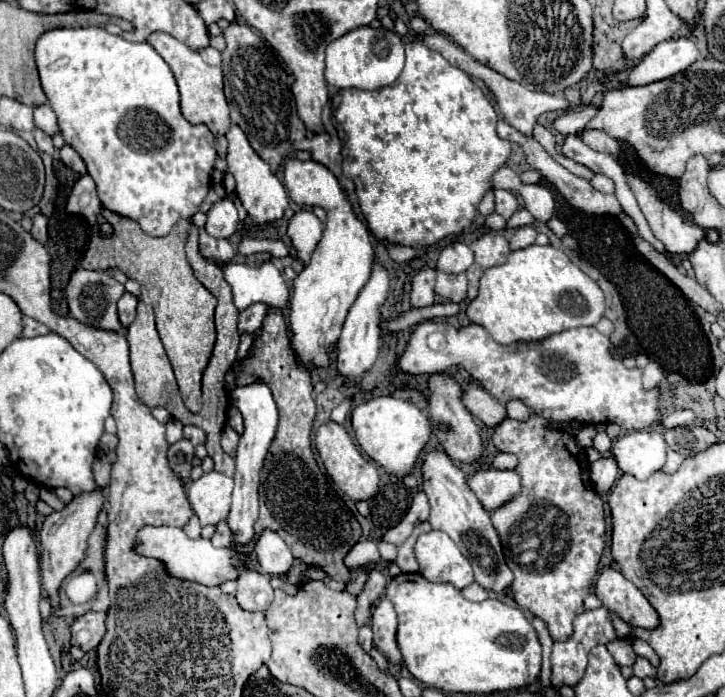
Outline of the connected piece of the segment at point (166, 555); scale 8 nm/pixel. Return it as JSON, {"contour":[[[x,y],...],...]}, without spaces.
{"contour":[[[146,525],[136,533],[134,551],[144,557],[152,557],[164,563],[168,575],[184,581],[194,581],[200,585],[220,585],[228,579],[238,579],[244,567],[236,569],[236,557],[230,549],[218,549],[208,539],[190,539],[178,527],[152,527]]]}

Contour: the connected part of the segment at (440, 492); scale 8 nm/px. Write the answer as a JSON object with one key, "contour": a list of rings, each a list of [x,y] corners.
{"contour":[[[438,447],[426,453],[422,461],[422,489],[430,499],[430,525],[432,529],[448,533],[448,537],[460,547],[462,555],[470,561],[476,581],[490,591],[508,593],[508,585],[512,583],[512,571],[508,569],[500,539],[490,521],[490,513],[482,507],[478,497],[468,487],[468,475]]]}

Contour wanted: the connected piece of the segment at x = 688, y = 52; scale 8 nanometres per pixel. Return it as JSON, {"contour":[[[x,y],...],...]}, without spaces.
{"contour":[[[690,37],[662,41],[634,65],[628,77],[628,85],[648,85],[668,79],[688,69],[698,57],[700,53]]]}

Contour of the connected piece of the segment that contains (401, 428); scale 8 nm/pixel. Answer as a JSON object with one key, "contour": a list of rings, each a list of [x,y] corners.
{"contour":[[[390,395],[368,399],[356,405],[352,411],[352,429],[358,445],[366,451],[366,455],[372,457],[378,465],[382,465],[386,473],[396,477],[404,477],[412,471],[414,461],[430,439],[428,415],[414,403]]]}

